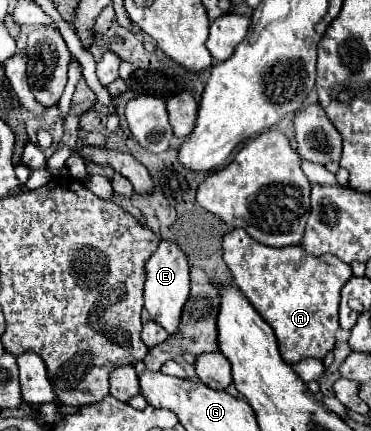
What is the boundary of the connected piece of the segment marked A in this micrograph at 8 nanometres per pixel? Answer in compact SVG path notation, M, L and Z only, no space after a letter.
M233 229L223 237L223 259L227 267L231 269L235 285L245 293L245 297L251 301L257 313L275 331L279 351L285 363L293 365L307 357L323 359L335 347L335 331L339 329L339 323L337 323L339 291L353 275L347 263L339 261L337 257L331 257L329 253L325 253L323 257L307 255L301 245L295 245L295 247L291 245L291 247L281 247L281 249L265 247L259 241L251 239L243 229Z

